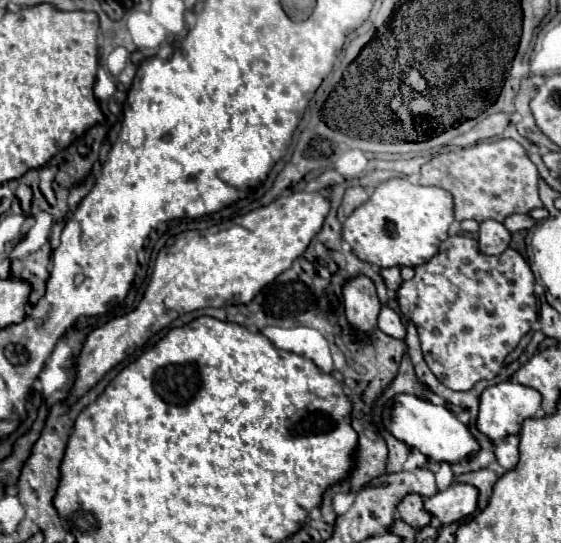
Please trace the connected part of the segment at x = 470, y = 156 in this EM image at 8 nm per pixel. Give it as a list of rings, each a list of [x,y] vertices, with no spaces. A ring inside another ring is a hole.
[[[514,139],[484,141],[472,147],[444,151],[422,165],[420,183],[436,185],[452,193],[456,221],[504,221],[512,213],[530,213],[534,207],[542,207],[538,197],[536,165],[528,159],[524,147]]]

